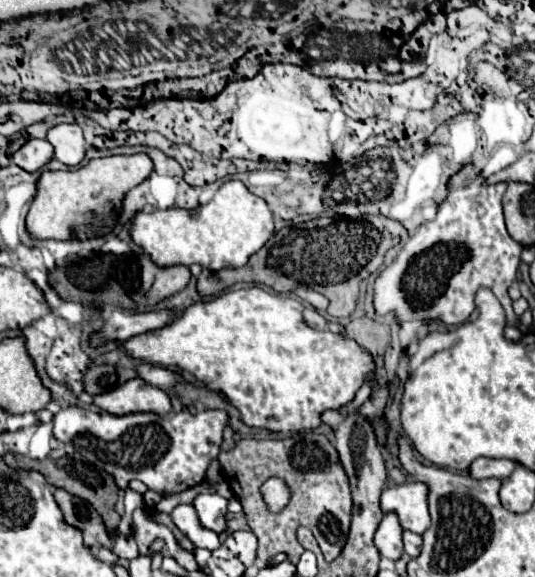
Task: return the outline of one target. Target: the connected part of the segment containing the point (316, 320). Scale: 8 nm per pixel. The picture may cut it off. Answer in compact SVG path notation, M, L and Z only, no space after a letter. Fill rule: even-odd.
M305 305L305 309L303 309L303 321L305 321L309 327L313 327L313 329L325 329L325 327L327 327L325 317L321 317L311 305Z

